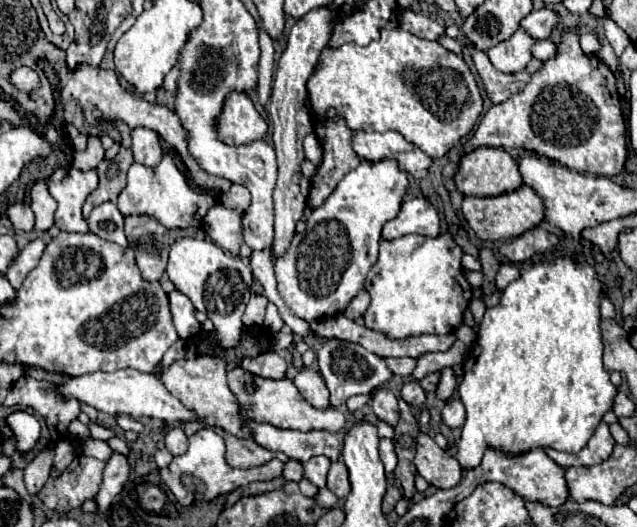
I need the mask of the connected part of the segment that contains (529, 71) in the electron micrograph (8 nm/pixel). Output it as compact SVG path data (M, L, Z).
M474 48L474 64L484 82L486 94L494 104L500 104L500 102L508 100L510 96L514 96L516 92L520 92L528 84L532 74L542 68L542 60L532 58L530 64L526 66L526 70L522 70L518 74L504 74L504 72L498 72L490 64L488 56L482 50L476 50L476 48Z

